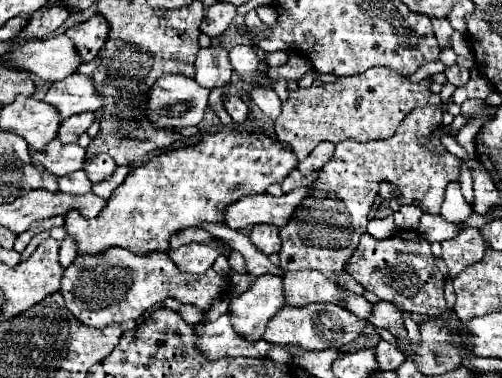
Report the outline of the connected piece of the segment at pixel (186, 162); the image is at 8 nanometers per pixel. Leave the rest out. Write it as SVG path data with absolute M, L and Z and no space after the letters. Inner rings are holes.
M218 132L218 134L204 134L196 146L186 146L178 150L170 150L158 154L156 158L148 160L146 164L130 170L128 180L124 180L114 194L110 196L104 210L94 218L86 220L78 214L78 210L70 210L64 220L66 236L76 242L78 254L102 254L110 246L122 246L134 254L150 254L150 252L166 252L170 248L170 238L184 228L200 226L200 224L224 224L226 206L234 204L242 196L262 194L270 184L280 184L286 174L296 168L298 160L294 154L284 148L280 142L270 138L258 136L244 136L236 132Z

